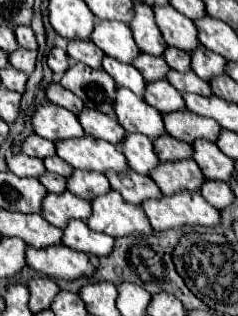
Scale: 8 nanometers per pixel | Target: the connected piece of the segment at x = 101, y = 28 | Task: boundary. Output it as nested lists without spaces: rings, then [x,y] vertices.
[[[95,21],[95,29],[91,33],[91,41],[105,53],[111,55],[123,63],[131,63],[137,53],[139,47],[131,37],[131,29],[129,25],[121,23],[121,21]]]

